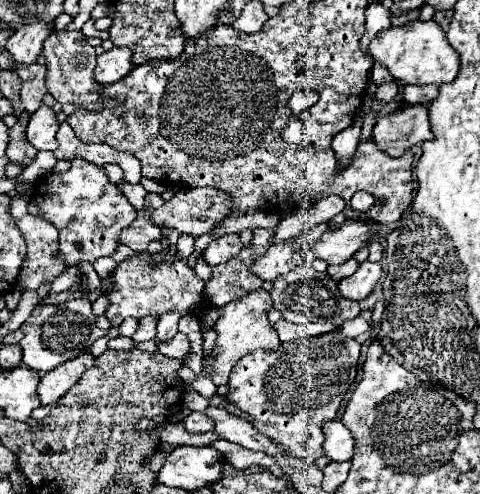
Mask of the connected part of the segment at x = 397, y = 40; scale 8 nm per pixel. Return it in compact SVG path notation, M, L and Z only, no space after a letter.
M408 21L398 27L388 27L380 31L368 45L370 55L382 63L398 81L416 83L416 85L426 85L426 83L452 83L458 75L460 69L460 57L458 53L450 47L446 41L446 33L440 29L436 21Z

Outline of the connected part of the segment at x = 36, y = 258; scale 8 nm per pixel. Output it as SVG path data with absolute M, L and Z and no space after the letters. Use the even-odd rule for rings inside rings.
M16 183L16 191L18 191L16 199L10 201L10 217L16 221L16 227L20 229L20 233L24 235L24 241L28 245L28 255L26 255L24 265L20 267L20 275L18 275L18 285L22 289L32 289L34 291L42 283L52 283L66 267L64 267L62 261L58 261L54 257L54 253L56 253L56 237L58 237L56 227L52 227L48 221L42 221L42 217L28 215L28 211L26 211L28 199L24 199L24 197L30 195L30 185L28 183Z

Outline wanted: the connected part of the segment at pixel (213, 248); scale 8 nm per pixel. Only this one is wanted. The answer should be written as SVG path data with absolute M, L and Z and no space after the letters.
M222 235L214 241L210 241L210 245L204 249L202 257L208 265L220 265L220 263L226 263L230 261L234 255L240 253L244 245L240 243L240 237L238 235Z

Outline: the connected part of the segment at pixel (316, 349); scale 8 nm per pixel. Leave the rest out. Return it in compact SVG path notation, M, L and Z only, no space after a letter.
M330 331L320 337L312 337L298 343L282 343L276 351L254 351L240 359L236 369L232 369L226 401L234 403L242 411L254 417L254 427L260 433L266 433L272 441L284 447L286 453L300 457L306 463L314 463L316 457L322 457L320 445L324 443L322 425L336 419L338 407L344 399L344 393L356 379L356 365L360 357L360 343L356 339L344 337L340 331Z

